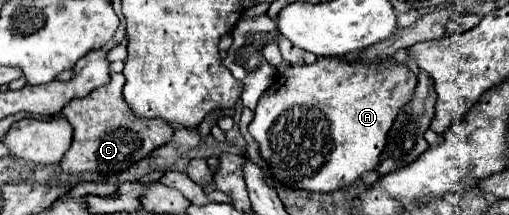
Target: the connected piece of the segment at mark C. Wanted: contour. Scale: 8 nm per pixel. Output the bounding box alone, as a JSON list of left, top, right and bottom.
[60,72,172,178]

